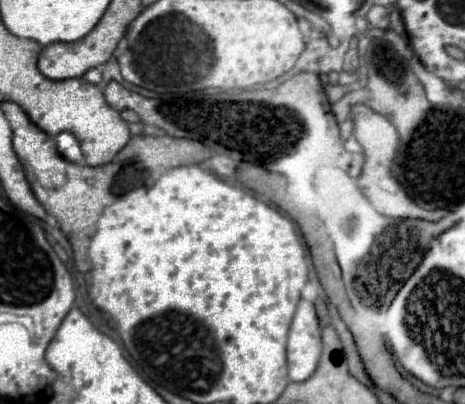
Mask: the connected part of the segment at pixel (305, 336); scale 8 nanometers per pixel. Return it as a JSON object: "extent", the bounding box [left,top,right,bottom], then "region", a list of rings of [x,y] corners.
{"extent":[287,300,321,382],"region":[[[301,300],[289,330],[287,364],[289,380],[305,382],[313,376],[321,358],[321,326],[315,314],[315,306],[309,300]]]}

